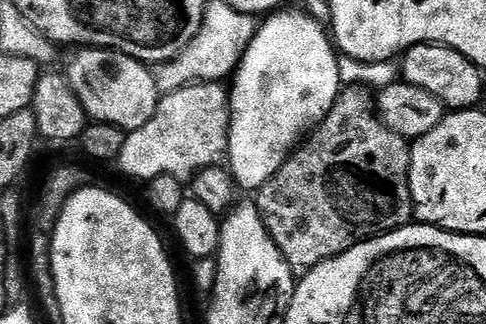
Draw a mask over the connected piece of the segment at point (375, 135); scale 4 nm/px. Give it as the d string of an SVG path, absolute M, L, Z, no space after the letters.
M349 86L342 91L323 123L285 161L267 183L256 189L257 213L263 218L275 246L289 263L294 277L300 278L324 260L335 258L357 243L383 232L404 228L414 219L409 185L410 141L395 134L375 111L375 96L364 86Z

